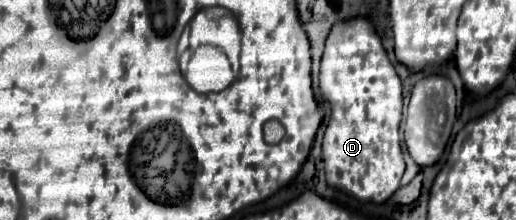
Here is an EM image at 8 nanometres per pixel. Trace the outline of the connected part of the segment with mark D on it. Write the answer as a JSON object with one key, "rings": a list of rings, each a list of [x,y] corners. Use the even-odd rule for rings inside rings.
{"rings":[[[357,16],[333,26],[321,58],[319,90],[331,110],[323,136],[327,184],[347,190],[359,200],[385,202],[399,188],[405,170],[399,136],[403,86],[381,38],[367,18]]]}

